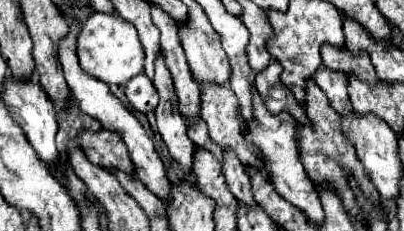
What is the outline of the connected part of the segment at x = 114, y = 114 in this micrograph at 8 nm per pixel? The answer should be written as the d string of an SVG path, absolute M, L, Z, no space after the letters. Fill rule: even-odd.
M71 20L69 22L69 36L65 36L65 40L61 40L59 44L59 60L61 60L61 66L63 66L63 72L65 72L65 80L71 88L71 96L77 100L81 112L93 116L103 128L119 134L119 138L125 142L127 146L127 152L129 152L129 158L133 160L135 164L135 176L155 194L159 196L161 200L167 198L169 194L169 178L165 174L165 166L159 158L159 154L155 152L155 146L151 142L151 138L147 136L145 128L141 126L141 122L119 102L119 98L115 98L109 90L107 84L103 84L101 80L89 76L85 70L81 70L79 62L77 62L77 56L75 56L75 40L77 40L77 26L81 22L79 20Z

